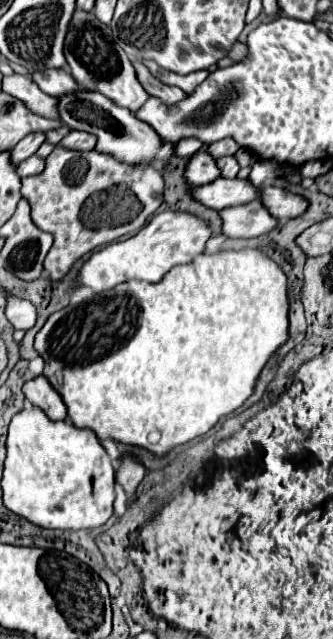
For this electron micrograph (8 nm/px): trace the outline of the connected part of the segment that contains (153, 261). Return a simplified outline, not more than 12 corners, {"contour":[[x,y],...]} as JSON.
{"contour":[[188,211],[156,213],[78,275],[96,293],[158,283],[214,235]]}

